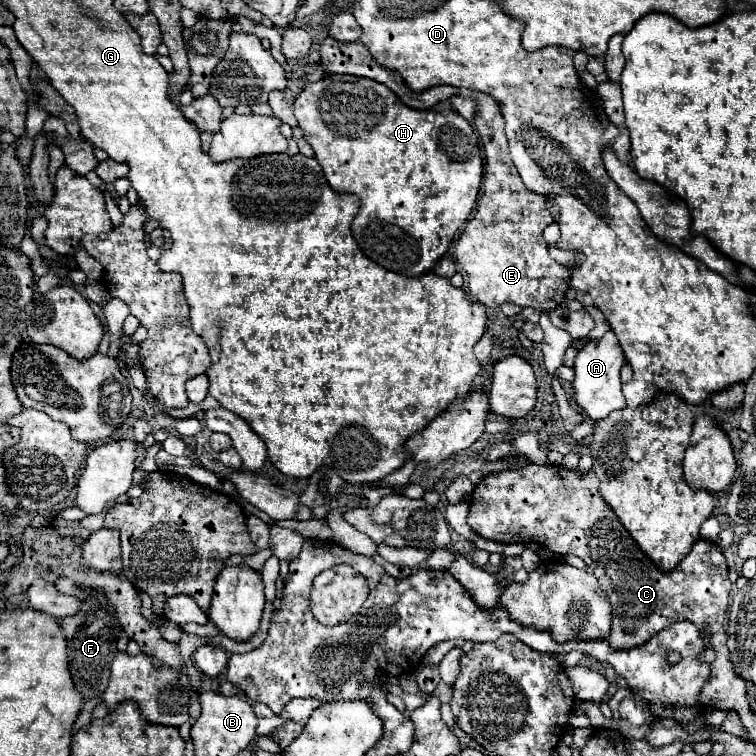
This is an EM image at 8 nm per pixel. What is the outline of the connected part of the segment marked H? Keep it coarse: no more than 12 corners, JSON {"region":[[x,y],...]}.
{"region":[[330,74],[294,116],[360,250],[402,276],[448,252],[482,156],[456,110]]}

